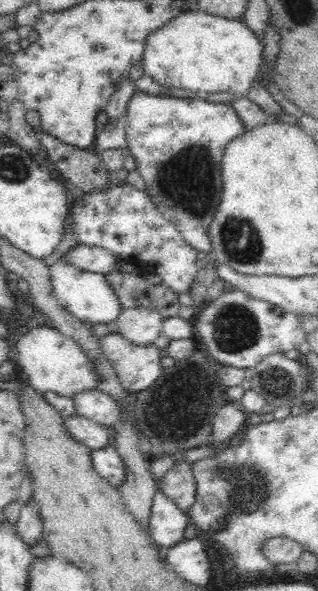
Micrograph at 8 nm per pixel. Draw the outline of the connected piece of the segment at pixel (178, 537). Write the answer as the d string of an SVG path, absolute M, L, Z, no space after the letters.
M162 491L153 496L148 528L155 546L168 549L184 540L184 527L190 522L187 513L180 510Z

